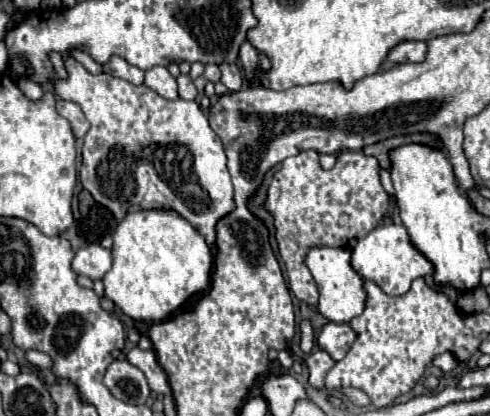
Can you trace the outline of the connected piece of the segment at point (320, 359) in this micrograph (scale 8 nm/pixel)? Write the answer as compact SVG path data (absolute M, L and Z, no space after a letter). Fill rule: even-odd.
M317 350L315 354L311 352L305 362L307 362L307 368L309 368L309 384L315 386L315 388L323 388L325 386L323 378L333 368L335 360L329 356L329 352Z

